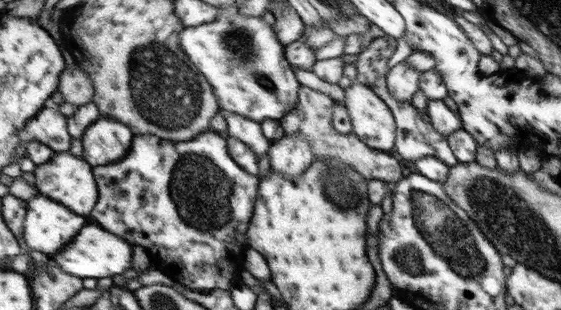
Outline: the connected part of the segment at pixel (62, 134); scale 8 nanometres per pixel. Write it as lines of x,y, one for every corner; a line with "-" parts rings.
58,107
42,109
29,124
19,131
24,144
40,141
58,152
68,152
72,145
72,135
68,129
68,117
64,117

